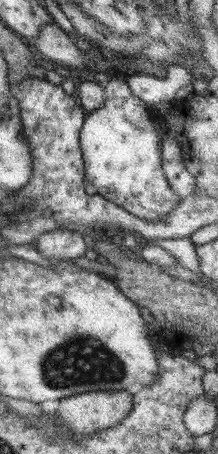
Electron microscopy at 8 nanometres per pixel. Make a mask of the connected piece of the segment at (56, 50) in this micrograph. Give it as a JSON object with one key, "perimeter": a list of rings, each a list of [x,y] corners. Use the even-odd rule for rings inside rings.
{"perimeter":[[[56,23],[44,25],[40,35],[30,41],[46,57],[68,67],[82,65],[82,50],[77,46],[74,36],[67,34]]]}

